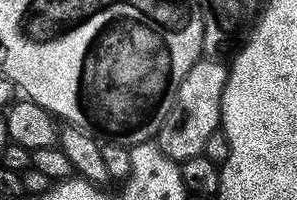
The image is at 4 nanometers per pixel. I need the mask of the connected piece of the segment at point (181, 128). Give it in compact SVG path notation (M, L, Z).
M204 57L197 61L188 71L175 90L176 105L165 114L165 121L156 131L156 144L166 157L179 163L188 158L199 157L206 148L207 139L219 132L222 120L222 96L226 86L228 72L221 60Z

